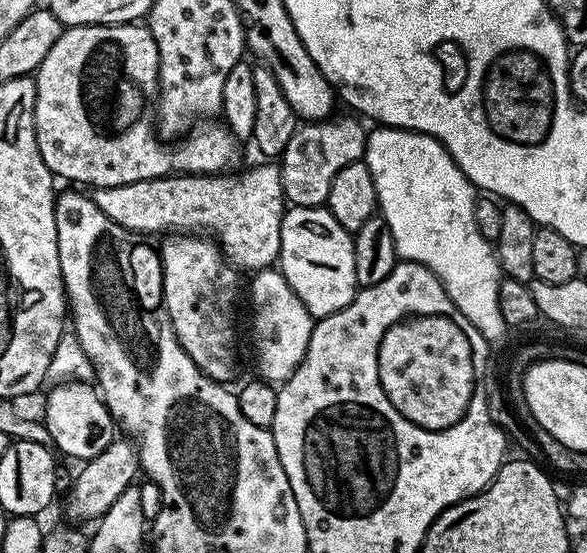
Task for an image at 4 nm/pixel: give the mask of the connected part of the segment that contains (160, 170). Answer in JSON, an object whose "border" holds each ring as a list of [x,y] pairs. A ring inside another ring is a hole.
{"border":[[[132,23],[130,25],[73,25],[64,28],[63,33],[57,39],[57,43],[53,43],[53,47],[49,47],[49,55],[45,55],[45,59],[39,64],[38,69],[33,74],[35,78],[35,86],[37,87],[37,103],[35,104],[35,134],[37,135],[37,147],[41,151],[41,159],[45,159],[45,167],[49,167],[49,171],[56,178],[64,177],[67,181],[76,181],[76,186],[87,187],[83,185],[91,185],[95,189],[104,189],[105,187],[117,187],[118,185],[128,185],[129,183],[137,183],[138,181],[151,181],[155,177],[170,177],[175,175],[190,175],[193,173],[210,173],[212,175],[223,175],[228,171],[235,171],[240,168],[239,165],[239,149],[240,142],[236,141],[230,129],[226,124],[220,123],[215,119],[208,119],[195,126],[190,133],[186,134],[182,139],[176,140],[175,154],[171,154],[166,149],[164,142],[157,136],[157,94],[159,88],[159,52],[157,51],[157,43],[153,39],[153,35],[143,23]]]}

